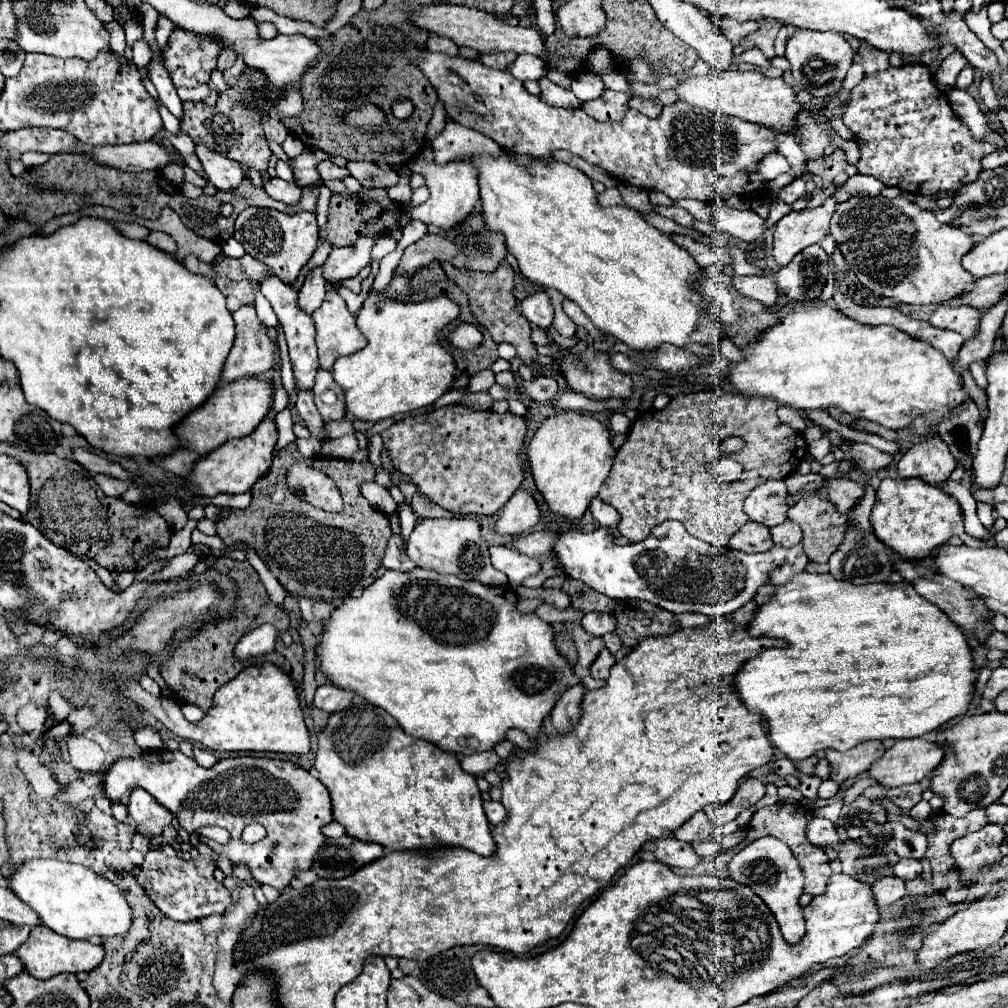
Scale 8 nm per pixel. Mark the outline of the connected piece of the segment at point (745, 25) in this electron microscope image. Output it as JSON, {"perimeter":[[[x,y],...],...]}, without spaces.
{"perimeter":[[[716,18],[716,22],[718,22],[722,34],[734,44],[744,40],[746,36],[750,36],[752,32],[756,32],[760,28],[758,22],[738,22],[738,20],[728,20],[728,18],[722,18],[722,20]]]}

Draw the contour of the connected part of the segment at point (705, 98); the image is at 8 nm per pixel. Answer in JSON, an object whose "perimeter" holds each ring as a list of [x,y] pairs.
{"perimeter":[[[724,72],[724,74],[706,74],[688,78],[684,84],[676,88],[680,94],[680,100],[706,108],[710,112],[720,112],[728,116],[738,116],[742,120],[772,128],[776,132],[792,134],[796,130],[796,116],[802,110],[802,104],[796,98],[796,92],[782,80],[782,78],[768,78],[760,72]]]}

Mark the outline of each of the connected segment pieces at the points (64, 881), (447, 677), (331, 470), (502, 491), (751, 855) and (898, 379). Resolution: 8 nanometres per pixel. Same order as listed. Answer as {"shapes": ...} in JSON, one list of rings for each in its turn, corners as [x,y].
{"shapes":[[[[60,860],[24,862],[22,868],[12,872],[10,888],[40,916],[44,926],[72,940],[86,940],[90,936],[118,936],[126,934],[132,926],[132,908],[120,888],[80,864]]],[[[414,568],[412,572],[386,572],[382,578],[378,578],[374,584],[370,584],[360,598],[344,598],[342,604],[334,610],[330,622],[324,626],[322,642],[316,648],[316,654],[320,658],[320,670],[328,676],[328,680],[336,686],[348,688],[360,696],[364,696],[370,704],[384,708],[390,716],[398,720],[398,724],[404,728],[406,734],[414,738],[424,738],[436,746],[440,746],[444,752],[452,752],[456,756],[476,754],[492,750],[498,742],[506,740],[506,732],[510,728],[526,732],[530,738],[540,736],[544,718],[552,712],[558,698],[574,684],[580,684],[580,678],[574,674],[570,662],[566,656],[562,656],[554,644],[554,630],[552,624],[540,620],[536,614],[522,614],[516,608],[518,594],[510,586],[484,586],[474,580],[460,580],[456,576],[442,576],[436,572]]],[[[296,444],[284,446],[274,458],[270,472],[254,484],[250,506],[246,510],[234,510],[228,518],[218,520],[216,534],[226,546],[238,540],[248,542],[290,596],[314,600],[344,598],[356,586],[364,586],[372,580],[392,536],[386,516],[380,510],[374,510],[360,492],[362,482],[374,480],[374,466],[370,462],[358,464],[324,456],[310,460],[314,468],[322,470],[336,482],[342,494],[344,512],[328,514],[290,494],[286,486],[286,470],[292,462],[300,460],[306,458],[302,458]]],[[[444,406],[430,414],[406,416],[404,420],[386,428],[382,432],[382,440],[384,440],[384,448],[390,454],[392,466],[402,474],[406,474],[410,482],[418,486],[418,494],[424,494],[432,504],[438,504],[454,514],[494,516],[504,508],[504,504],[512,498],[512,494],[520,488],[524,480],[520,452],[526,434],[528,434],[526,422],[520,416],[514,416],[512,412],[496,414],[492,410]]],[[[760,838],[748,844],[744,850],[740,850],[732,858],[732,878],[752,888],[764,900],[764,904],[772,910],[776,922],[780,924],[782,936],[788,944],[796,944],[802,940],[802,936],[806,934],[806,928],[804,928],[804,916],[802,916],[802,906],[798,904],[798,898],[804,892],[804,876],[792,850],[782,840]]],[[[830,306],[784,314],[782,320],[762,332],[758,342],[750,344],[744,354],[744,362],[730,366],[730,382],[744,396],[772,396],[778,404],[788,404],[796,410],[830,408],[834,404],[854,418],[866,418],[892,430],[910,428],[916,416],[924,416],[930,428],[936,428],[970,398],[952,362],[932,344],[912,338],[894,326],[860,324]]]]}

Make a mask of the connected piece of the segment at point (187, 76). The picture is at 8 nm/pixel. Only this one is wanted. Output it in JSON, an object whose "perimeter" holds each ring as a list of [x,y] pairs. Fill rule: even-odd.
{"perimeter":[[[174,28],[164,50],[164,66],[174,82],[174,86],[194,88],[198,84],[208,84],[210,72],[216,70],[218,52],[224,50],[216,40],[200,40],[198,36],[188,36]]]}

